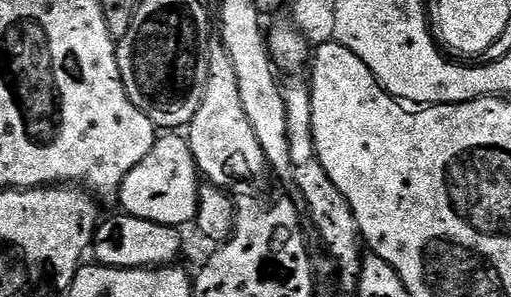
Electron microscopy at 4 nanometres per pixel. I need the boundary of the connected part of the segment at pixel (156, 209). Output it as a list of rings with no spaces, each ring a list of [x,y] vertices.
[[[161,135],[147,151],[147,159],[139,163],[123,179],[119,190],[120,208],[132,217],[147,219],[151,223],[182,227],[197,220],[197,190],[199,174],[191,155],[188,140],[181,135]]]

